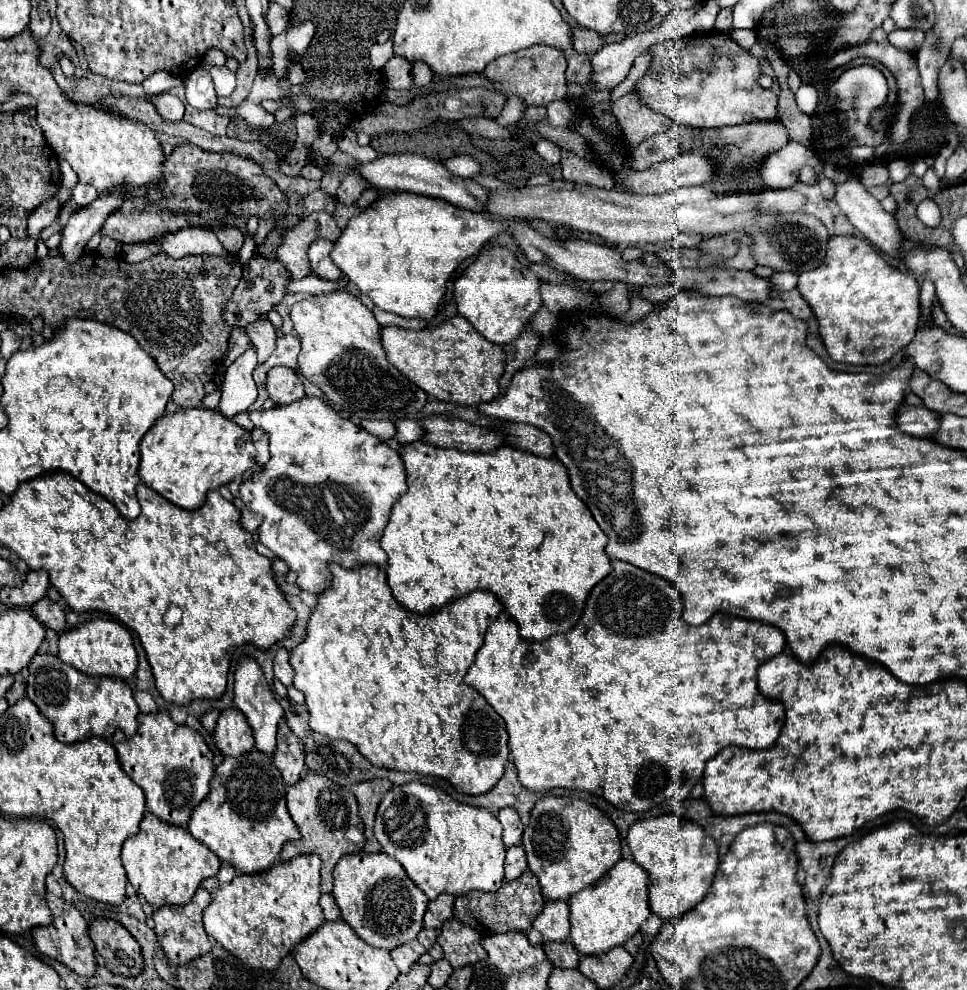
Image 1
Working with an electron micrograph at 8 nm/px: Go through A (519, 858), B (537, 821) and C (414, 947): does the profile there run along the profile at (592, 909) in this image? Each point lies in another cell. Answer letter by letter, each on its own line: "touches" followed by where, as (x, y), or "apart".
A: apart
B: touches (594, 882)
C: apart

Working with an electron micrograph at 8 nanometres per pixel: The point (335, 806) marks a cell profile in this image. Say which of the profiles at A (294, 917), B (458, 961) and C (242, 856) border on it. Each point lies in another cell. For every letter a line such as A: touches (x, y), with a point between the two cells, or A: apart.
A: touches (320, 865)
B: apart
C: touches (293, 822)

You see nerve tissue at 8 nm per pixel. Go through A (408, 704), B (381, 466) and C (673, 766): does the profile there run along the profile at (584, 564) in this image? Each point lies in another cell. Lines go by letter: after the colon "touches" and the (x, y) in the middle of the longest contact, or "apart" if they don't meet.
A: touches (442, 606)
B: touches (391, 511)
C: touches (560, 632)

